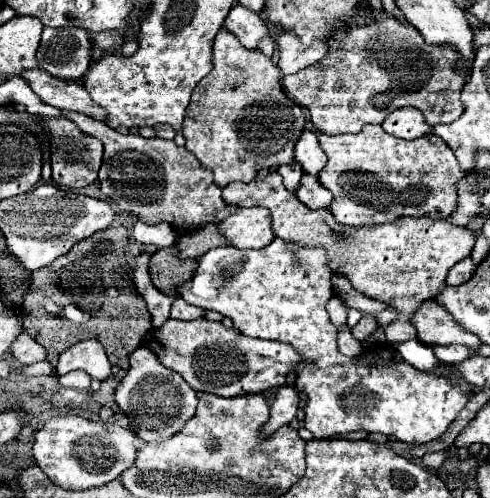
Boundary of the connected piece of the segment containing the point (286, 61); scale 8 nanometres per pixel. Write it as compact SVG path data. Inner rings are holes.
M283 31L277 37L277 45L279 45L277 65L283 71L283 75L291 75L305 67L315 65L327 55L327 47L321 41L313 41L311 47L305 47L293 33L287 33L287 31Z

